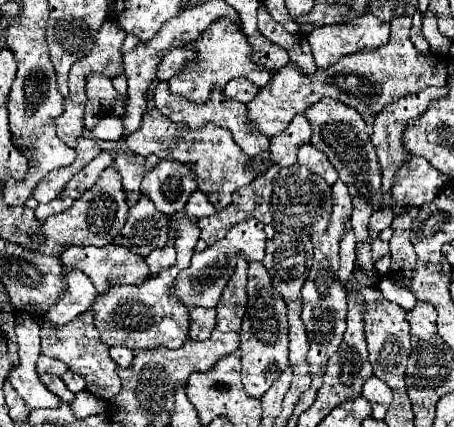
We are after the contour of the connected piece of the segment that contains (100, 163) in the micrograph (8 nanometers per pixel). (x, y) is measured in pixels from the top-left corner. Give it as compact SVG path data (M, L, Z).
M100 152L84 170L80 170L66 186L64 190L60 192L60 198L54 198L50 200L48 204L38 204L36 208L36 218L48 218L52 214L58 214L58 212L64 212L72 206L72 202L76 198L80 198L88 188L92 188L92 184L98 180L100 172L112 164L112 156L108 152Z

